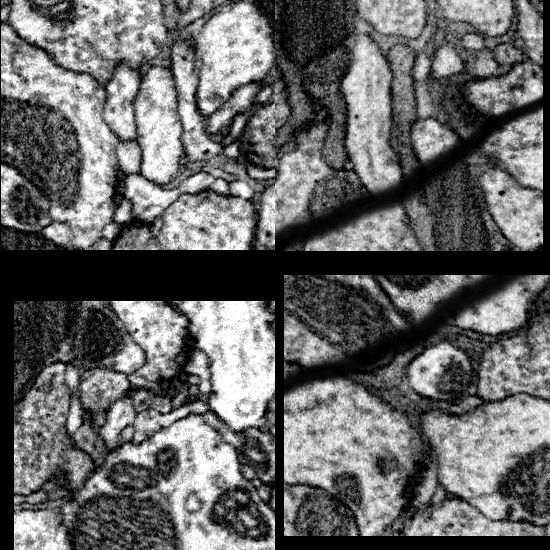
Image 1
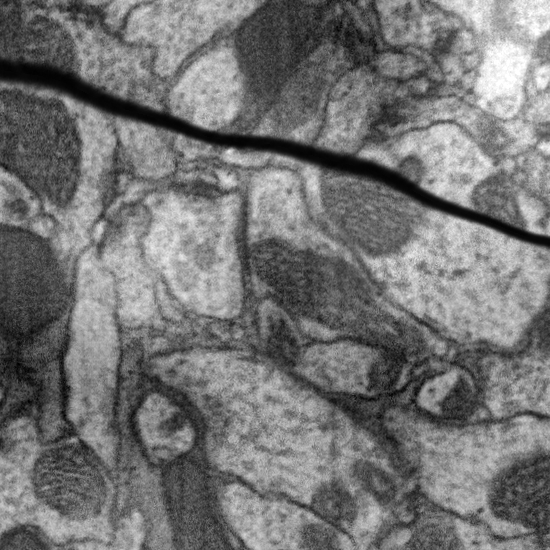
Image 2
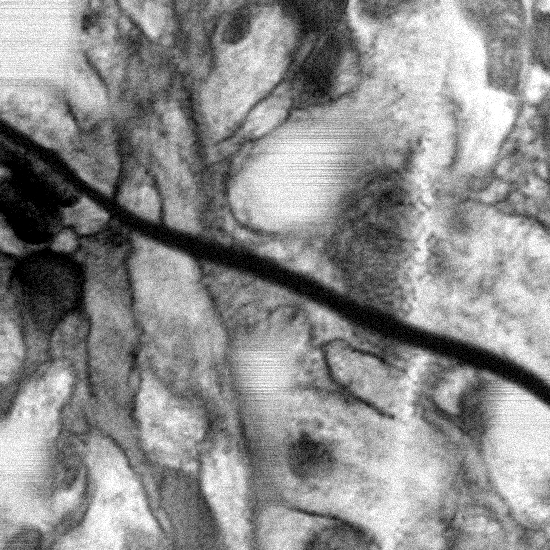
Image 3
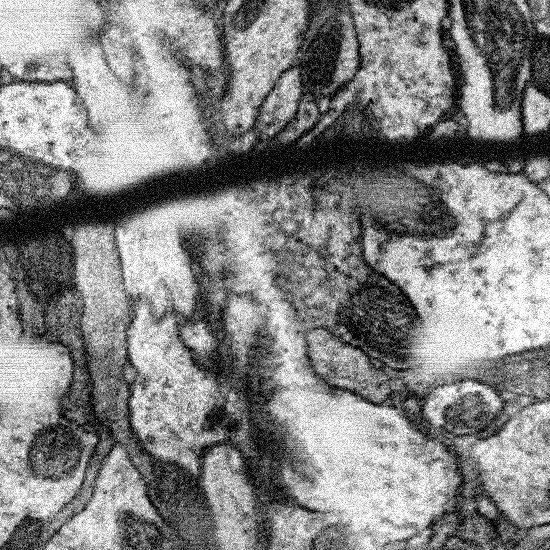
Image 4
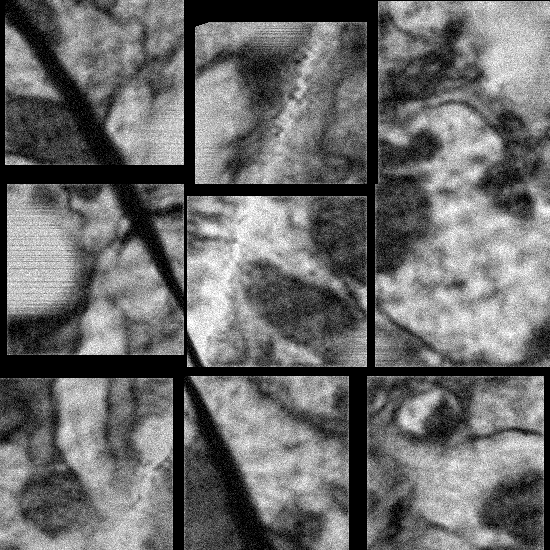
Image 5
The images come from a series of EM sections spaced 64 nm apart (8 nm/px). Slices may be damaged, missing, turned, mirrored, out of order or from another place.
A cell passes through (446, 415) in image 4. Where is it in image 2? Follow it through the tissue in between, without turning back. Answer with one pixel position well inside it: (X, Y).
(453, 393)

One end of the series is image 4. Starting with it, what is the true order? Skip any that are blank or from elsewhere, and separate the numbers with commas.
4, 3, 1, 5, 2

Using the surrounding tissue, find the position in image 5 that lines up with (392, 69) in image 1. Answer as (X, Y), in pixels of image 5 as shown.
(127, 346)

